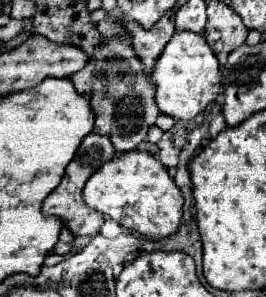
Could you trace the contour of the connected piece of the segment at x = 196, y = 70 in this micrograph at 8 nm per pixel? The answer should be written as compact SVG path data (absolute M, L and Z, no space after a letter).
M188 30L176 32L170 38L150 72L150 80L156 86L156 104L160 112L176 120L192 120L196 114L204 112L220 92L220 68L212 48L202 34Z

